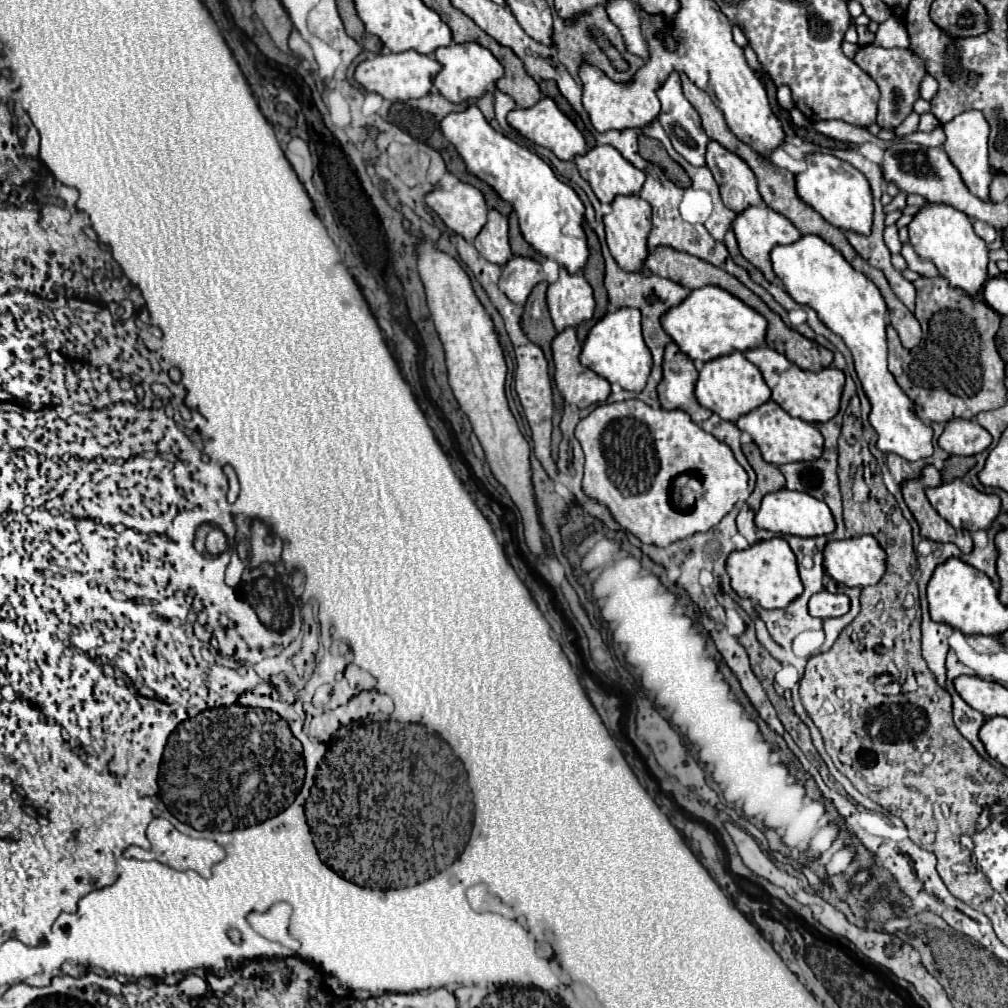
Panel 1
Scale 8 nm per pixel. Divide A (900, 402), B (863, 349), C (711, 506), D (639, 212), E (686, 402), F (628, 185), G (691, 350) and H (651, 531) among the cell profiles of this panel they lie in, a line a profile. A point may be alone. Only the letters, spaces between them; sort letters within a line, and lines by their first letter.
A B
C H
D
E
F
G

